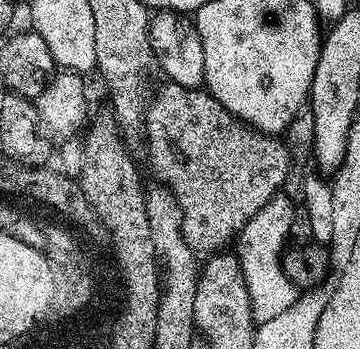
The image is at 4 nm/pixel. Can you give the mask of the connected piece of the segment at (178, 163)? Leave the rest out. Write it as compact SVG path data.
M169 82L163 85L153 93L152 111L144 128L150 168L158 179L155 181L169 191L182 210L182 233L188 246L198 254L217 254L265 203L283 191L282 183L290 176L290 152L282 138L251 128L202 88L185 88Z

